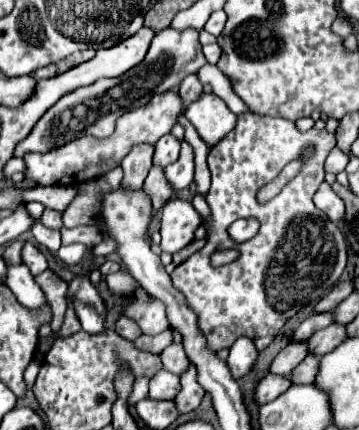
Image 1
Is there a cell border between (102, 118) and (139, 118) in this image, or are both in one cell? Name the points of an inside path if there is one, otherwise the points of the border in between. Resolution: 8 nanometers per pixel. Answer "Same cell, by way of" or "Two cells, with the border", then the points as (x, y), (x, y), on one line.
Two cells, with the border (82, 137), (84, 135), (97, 138), (109, 137), (115, 131), (117, 120), (124, 113), (139, 109), (142, 105), (146, 105), (152, 97), (156, 96)

